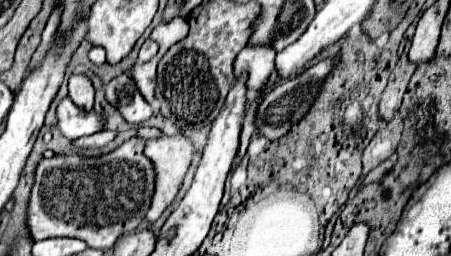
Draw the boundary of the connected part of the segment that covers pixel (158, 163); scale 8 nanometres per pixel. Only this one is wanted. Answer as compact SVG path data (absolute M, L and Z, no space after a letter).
M175 135L149 139L145 143L145 153L147 157L151 157L157 171L155 197L151 201L151 209L147 211L147 221L155 223L177 197L183 179L189 173L191 163L199 155L199 151L189 137Z

